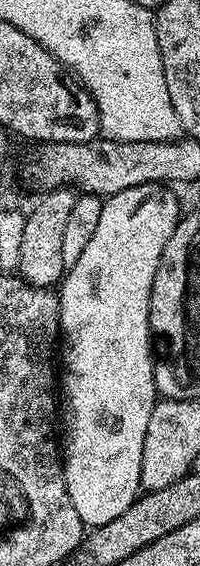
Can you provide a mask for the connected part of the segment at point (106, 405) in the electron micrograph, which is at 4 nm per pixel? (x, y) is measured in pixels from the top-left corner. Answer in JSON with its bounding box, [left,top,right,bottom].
[57,183,181,527]

